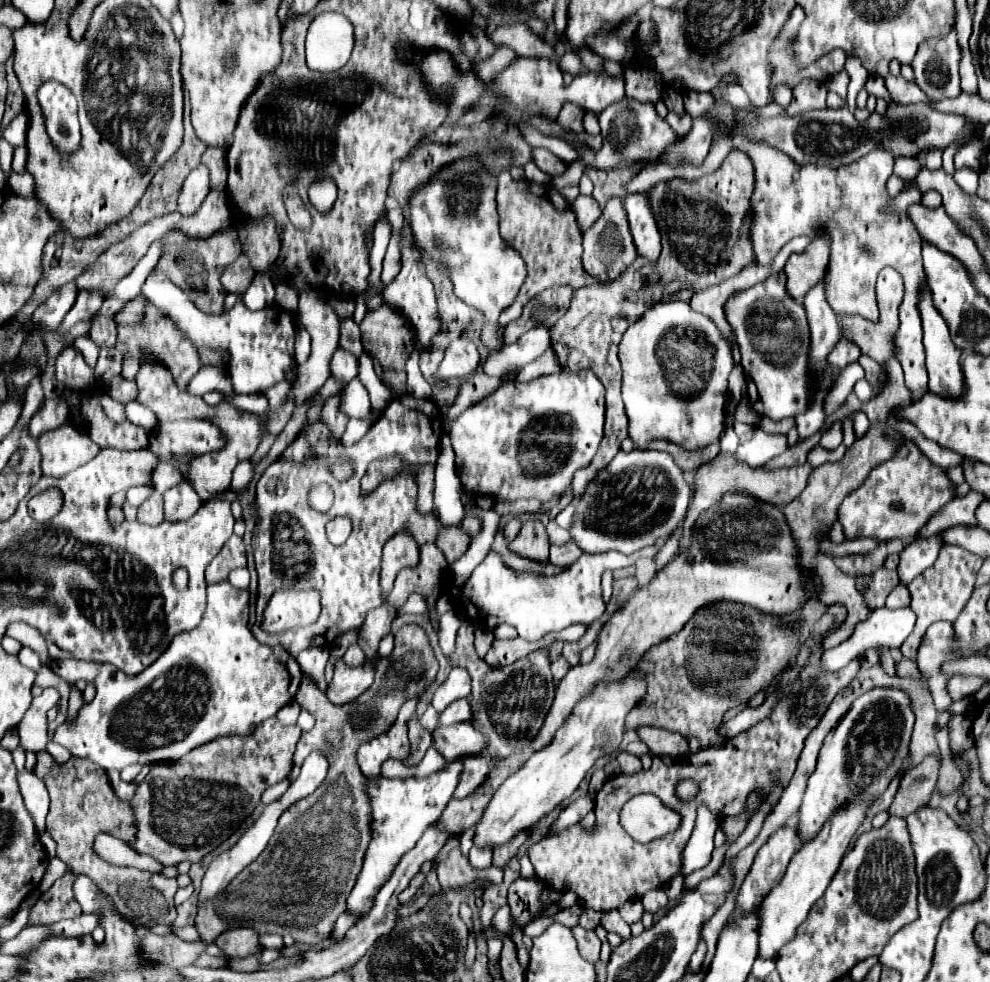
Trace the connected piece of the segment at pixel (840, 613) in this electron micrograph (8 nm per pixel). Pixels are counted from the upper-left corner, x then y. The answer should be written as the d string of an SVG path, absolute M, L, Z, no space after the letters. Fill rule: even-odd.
M834 603L832 607L828 607L828 613L834 615L834 625L832 629L838 629L842 623L844 623L844 613L846 613L846 607L842 603Z

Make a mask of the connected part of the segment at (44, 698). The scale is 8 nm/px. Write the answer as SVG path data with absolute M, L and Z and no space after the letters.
M46 689L40 697L32 699L30 709L26 711L24 719L18 725L19 745L23 747L24 751L40 753L40 751L46 749L46 743L48 743L48 719L46 719L46 713L52 707L56 707L58 701L60 701L60 695L58 695L56 689Z

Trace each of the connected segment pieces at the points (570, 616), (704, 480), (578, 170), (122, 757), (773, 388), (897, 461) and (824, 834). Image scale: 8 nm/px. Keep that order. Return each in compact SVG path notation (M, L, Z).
M616 551L604 555L582 555L566 571L552 577L536 577L528 573L514 573L508 569L496 553L488 553L486 559L474 569L472 577L462 589L462 607L470 621L482 621L494 629L500 623L508 623L518 629L518 635L526 641L538 641L550 631L562 631L574 623L594 623L602 617L606 605L602 601L600 579L606 569L624 569L634 565L640 557L622 555Z
M718 453L712 461L704 463L700 469L696 469L694 475L694 499L692 505L688 509L686 521L682 525L682 537L680 537L680 545L678 551L684 551L690 547L692 541L692 533L698 521L698 515L706 509L710 509L710 505L718 503L726 493L746 493L750 497L756 497L764 503L772 503L772 505L784 505L798 498L803 489L807 485L807 477L810 475L813 467L809 463L794 467L780 467L780 469L764 469L764 467L748 467L742 465L742 461L738 461L736 453Z
M622 99L608 109L600 113L600 127L602 127L602 149L594 159L594 165L590 163L574 163L572 169L552 179L554 189L562 189L566 185L577 185L586 169L598 169L598 171L614 171L620 163L638 163L638 161L656 161L670 145L680 141L680 135L658 117L652 103L640 103L634 99Z
M220 581L220 583L214 583L214 585L208 585L208 607L206 607L206 613L204 613L204 619L202 623L198 625L198 629L192 629L192 631L184 631L184 633L178 633L168 649L148 667L144 669L140 675L134 675L134 677L126 677L120 669L116 669L114 665L108 665L108 663L90 663L90 661L76 661L76 659L66 659L66 661L50 661L48 667L58 673L62 679L66 681L80 681L84 679L86 683L92 683L94 689L96 689L96 695L94 699L84 705L80 711L78 711L78 717L70 723L70 725L60 725L56 727L54 735L52 735L52 741L62 745L64 749L68 749L72 753L72 757L78 757L78 759L88 759L96 765L100 765L102 769L118 769L122 771L124 767L132 765L132 763L176 763L180 757L184 757L188 751L192 751L194 747L198 745L204 745L216 737L222 737L222 735L250 735L252 729L268 719L268 717L274 717L278 713L280 707L284 707L288 701L294 701L294 695L300 687L300 681L302 681L302 671L298 673L290 673L288 671L288 659L296 663L296 659L286 651L282 649L280 645L276 647L266 647L266 645L260 645L252 631L250 631L250 625L248 625L248 601L250 601L250 591L248 589L236 589L232 587L228 581Z
M774 273L766 281L734 293L724 303L726 321L730 323L742 353L742 369L748 383L750 405L758 415L770 417L772 421L794 417L806 411L810 403L808 321L804 307L786 293L784 285L786 275Z
M904 443L892 459L874 467L866 483L862 483L842 501L838 517L846 539L858 537L878 537L880 541L892 541L902 537L914 539L922 525L950 499L954 499L954 491L944 469L932 465L916 449L916 445Z
M852 801L850 805L846 805L846 809L838 809L838 813L834 813L834 817L830 817L830 821L826 821L826 825L818 831L818 837L814 837L814 841L806 841L802 849L792 857L786 875L766 895L762 909L760 909L760 957L762 959L776 957L780 947L792 941L800 923L808 917L810 907L822 897L834 873L838 871L840 861L854 833L866 819L870 805L872 801L858 801L858 805L854 805Z

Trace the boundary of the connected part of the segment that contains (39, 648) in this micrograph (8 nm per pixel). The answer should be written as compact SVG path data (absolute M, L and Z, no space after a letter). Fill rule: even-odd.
M12 623L12 625L8 627L6 635L12 637L12 639L16 639L16 641L20 641L22 645L34 649L34 653L38 653L40 661L42 661L44 665L48 663L48 647L46 647L46 641L44 641L42 635L36 633L34 627L30 627L30 625L26 625L26 623Z

